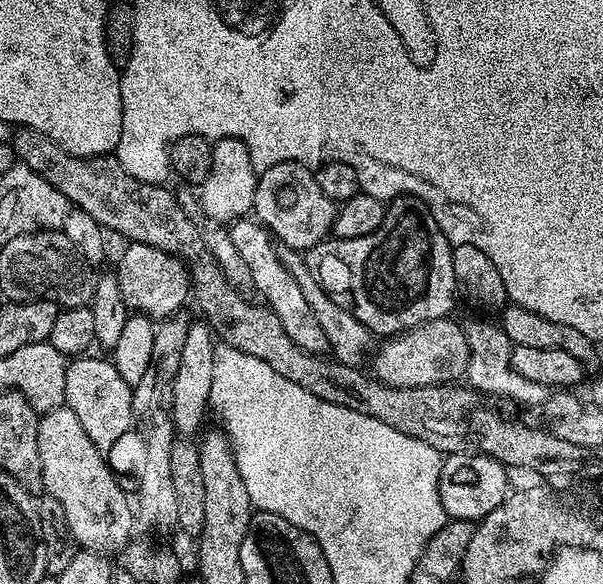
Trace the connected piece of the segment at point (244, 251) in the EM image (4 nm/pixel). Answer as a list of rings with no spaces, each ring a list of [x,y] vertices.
[[[245,217],[233,222],[227,230],[230,233],[230,241],[234,241],[246,269],[250,269],[250,281],[254,291],[264,298],[261,300],[271,309],[274,317],[282,321],[286,337],[290,337],[290,341],[294,341],[298,349],[306,349],[306,353],[325,354],[328,351],[326,333],[322,330],[322,325],[318,325],[318,317],[314,317],[314,309],[310,309],[298,281],[294,281],[286,265],[282,265],[277,244],[268,229],[255,218]]]

